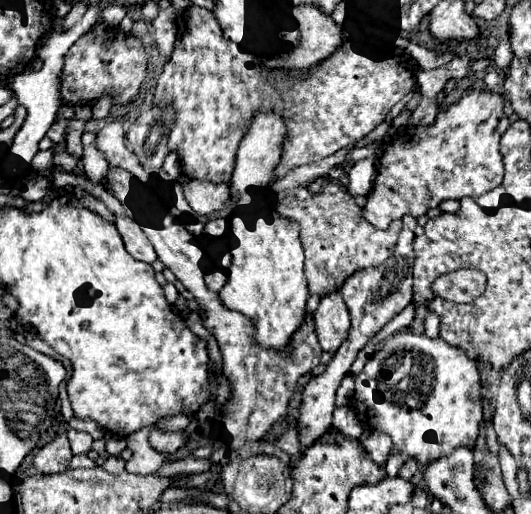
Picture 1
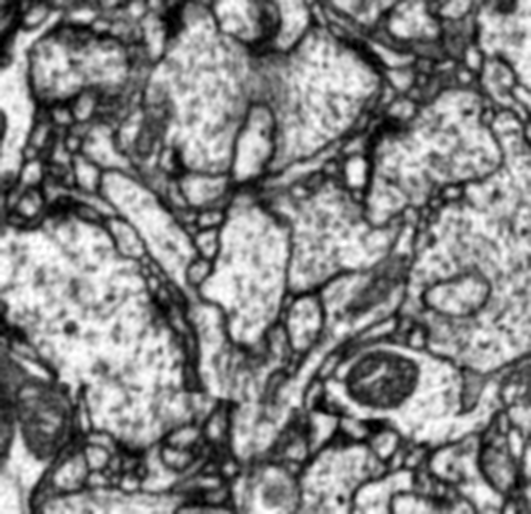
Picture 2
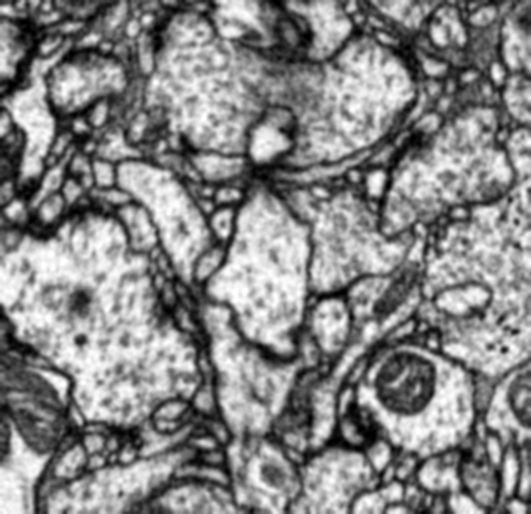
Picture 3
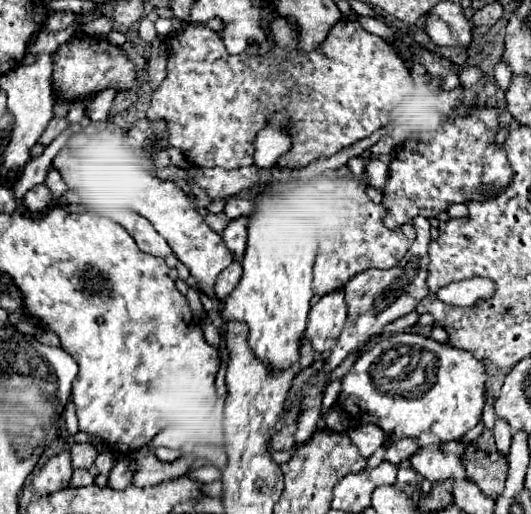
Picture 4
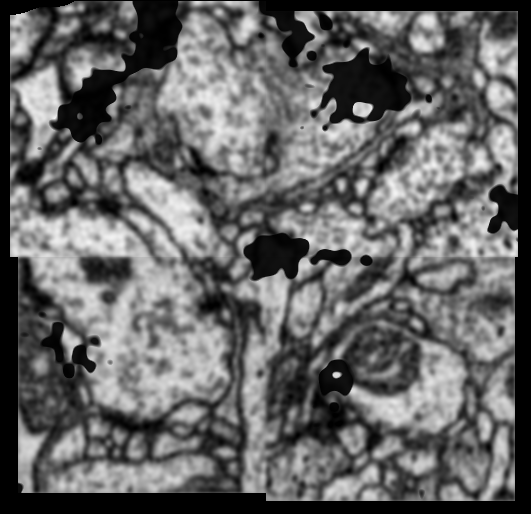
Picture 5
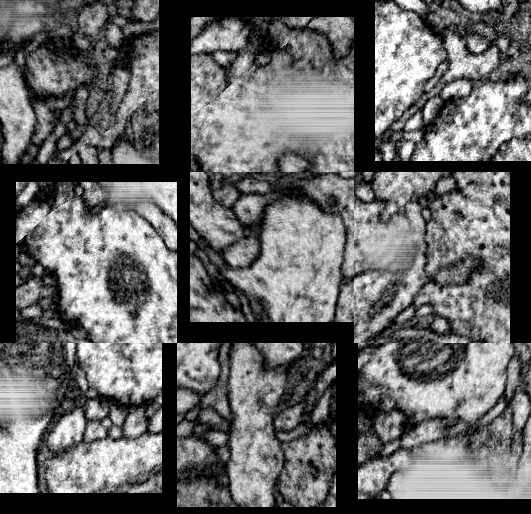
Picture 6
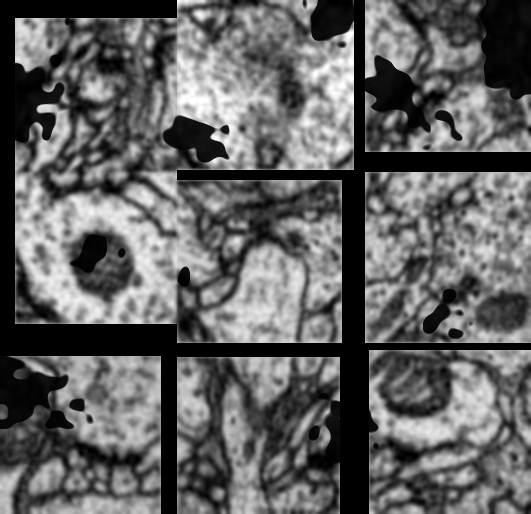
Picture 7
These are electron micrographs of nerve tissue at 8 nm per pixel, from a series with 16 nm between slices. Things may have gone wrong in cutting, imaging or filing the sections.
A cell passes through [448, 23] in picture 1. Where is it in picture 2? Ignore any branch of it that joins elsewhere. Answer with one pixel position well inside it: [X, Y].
[409, 22]

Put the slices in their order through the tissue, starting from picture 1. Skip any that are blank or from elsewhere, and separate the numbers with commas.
1, 2, 3, 4, 5, 6, 7

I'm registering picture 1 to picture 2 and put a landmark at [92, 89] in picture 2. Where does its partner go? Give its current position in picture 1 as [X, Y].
[114, 88]

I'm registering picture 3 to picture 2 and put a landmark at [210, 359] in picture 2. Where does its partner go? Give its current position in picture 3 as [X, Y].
[224, 352]

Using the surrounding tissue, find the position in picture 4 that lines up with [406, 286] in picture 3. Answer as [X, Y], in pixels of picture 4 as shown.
[408, 279]

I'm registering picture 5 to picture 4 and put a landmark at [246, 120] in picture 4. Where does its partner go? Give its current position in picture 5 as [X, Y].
[256, 125]

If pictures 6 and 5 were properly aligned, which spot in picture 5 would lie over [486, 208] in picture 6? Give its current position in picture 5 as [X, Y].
[484, 239]

